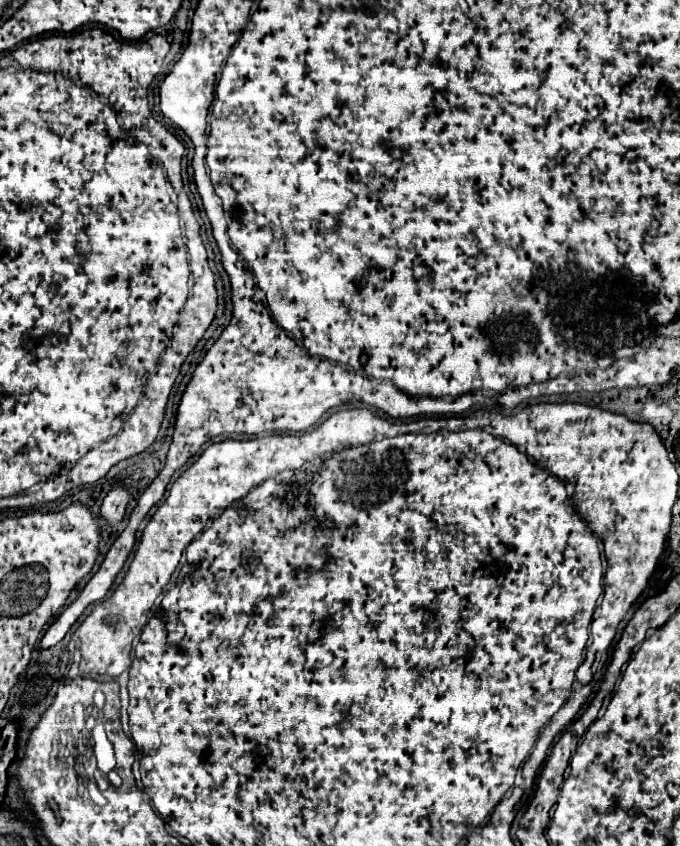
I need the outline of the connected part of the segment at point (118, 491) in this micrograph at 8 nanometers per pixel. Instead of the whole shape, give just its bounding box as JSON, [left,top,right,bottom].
[100,488,128,526]

